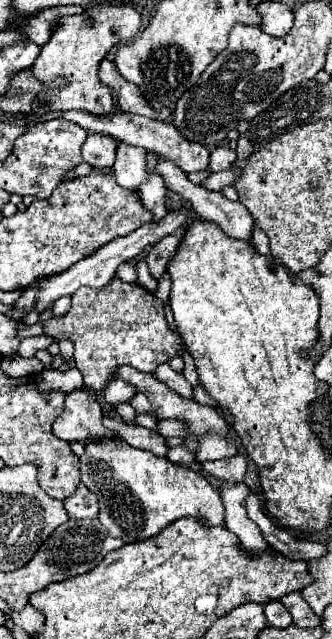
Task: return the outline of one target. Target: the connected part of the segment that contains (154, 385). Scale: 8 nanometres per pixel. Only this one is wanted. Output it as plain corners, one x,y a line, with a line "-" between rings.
119,366
119,368
115,370
115,378
121,378
123,382
135,386
135,394
133,394
133,398
129,400
129,404
131,404
137,412
141,412
141,414
151,412
151,414
155,414
159,420
163,420
163,418
179,418
179,420
189,422
189,434
191,434
191,436
187,436
187,438
183,438
183,440
185,440
185,446
187,446
191,452
197,450
199,438
201,438
203,434
207,434
207,432
225,434
225,432
227,432
227,422
225,422
225,418
221,416
221,412
219,412
217,408
203,406
203,404
199,404
199,402
195,402
195,400
189,400
189,398
179,396
179,394
173,392
165,382
157,380
155,374
143,374
143,372
137,372
137,370
131,368
131,366

